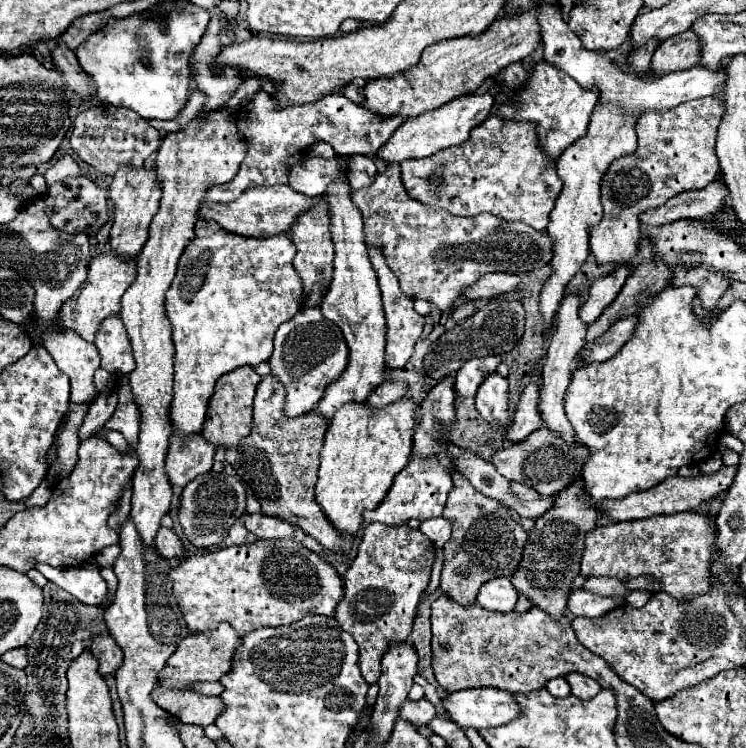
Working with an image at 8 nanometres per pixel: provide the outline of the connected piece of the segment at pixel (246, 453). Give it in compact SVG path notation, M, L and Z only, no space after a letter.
M265 375L257 387L253 403L253 417L257 425L251 435L241 439L241 443L237 445L237 455L233 455L233 447L227 447L225 457L233 465L237 475L245 481L245 485L251 487L265 515L277 515L301 527L329 551L351 551L353 537L341 535L323 517L321 507L315 503L319 451L323 447L323 437L329 425L313 411L309 415L303 415L301 419L285 419L281 415L283 403L285 387L281 387L281 383L273 379L273 375Z

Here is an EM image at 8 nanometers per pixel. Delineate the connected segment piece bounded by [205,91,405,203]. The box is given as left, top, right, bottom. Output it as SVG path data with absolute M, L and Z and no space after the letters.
M257 91L257 95L235 113L239 135L249 145L245 161L229 183L209 189L205 200L211 198L211 201L229 203L239 198L249 187L287 183L289 169L301 161L305 149L317 141L329 143L337 155L375 155L403 121L405 117L401 115L375 115L373 111L349 101L343 95L327 95L317 103L281 109L269 93Z

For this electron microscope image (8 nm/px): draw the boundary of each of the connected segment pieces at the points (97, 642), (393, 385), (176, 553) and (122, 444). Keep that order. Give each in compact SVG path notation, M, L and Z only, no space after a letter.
M111 635L107 637L93 637L89 649L93 651L93 655L99 659L99 673L105 675L113 675L123 661L123 653L119 651L117 643L111 639Z
M385 381L371 393L367 403L369 403L369 407L385 407L385 405L391 405L391 403L399 401L405 395L405 391L407 391L407 383Z
M161 527L155 535L155 549L163 559L175 559L183 555L183 545L179 537L173 533L173 529L165 529L165 527Z
M105 431L105 433L107 433L107 441L109 441L111 445L115 445L119 453L127 453L129 443L127 443L127 439L125 439L119 431Z

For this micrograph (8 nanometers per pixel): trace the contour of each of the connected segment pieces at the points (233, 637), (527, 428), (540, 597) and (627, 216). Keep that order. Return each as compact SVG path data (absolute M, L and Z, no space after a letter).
M221 623L217 629L209 633L193 633L179 643L179 649L169 657L169 663L161 675L159 687L153 691L153 699L159 707L173 713L181 723L191 723L199 727L207 727L215 721L219 711L223 711L221 697L205 697L201 693L189 691L189 683L195 681L219 681L223 673L229 671L233 663L233 651L239 643L239 635L227 623Z
M533 375L531 383L521 395L519 407L513 417L513 425L505 433L507 443L521 443L527 435L541 429L541 415L537 415L537 399L539 399L539 377Z
M577 479L575 483L571 483L569 487L565 487L563 491L559 491L555 495L553 507L535 519L535 527L531 529L529 539L523 547L523 557L521 557L515 573L511 575L511 583L513 583L515 591L519 595L527 597L535 607L549 613L553 619L563 617L569 609L567 601L569 601L569 593L571 593L571 583L581 573L581 555L583 555L583 547L585 547L585 535L597 527L597 513L593 511L595 507L589 503L589 499L581 499L583 495L585 495L585 485L581 479Z
M703 97L681 103L669 111L647 111L639 117L637 151L613 161L601 179L603 219L589 229L589 247L601 265L633 263L641 241L641 213L661 207L683 191L697 191L721 179L715 139L723 113L725 103L721 99Z

